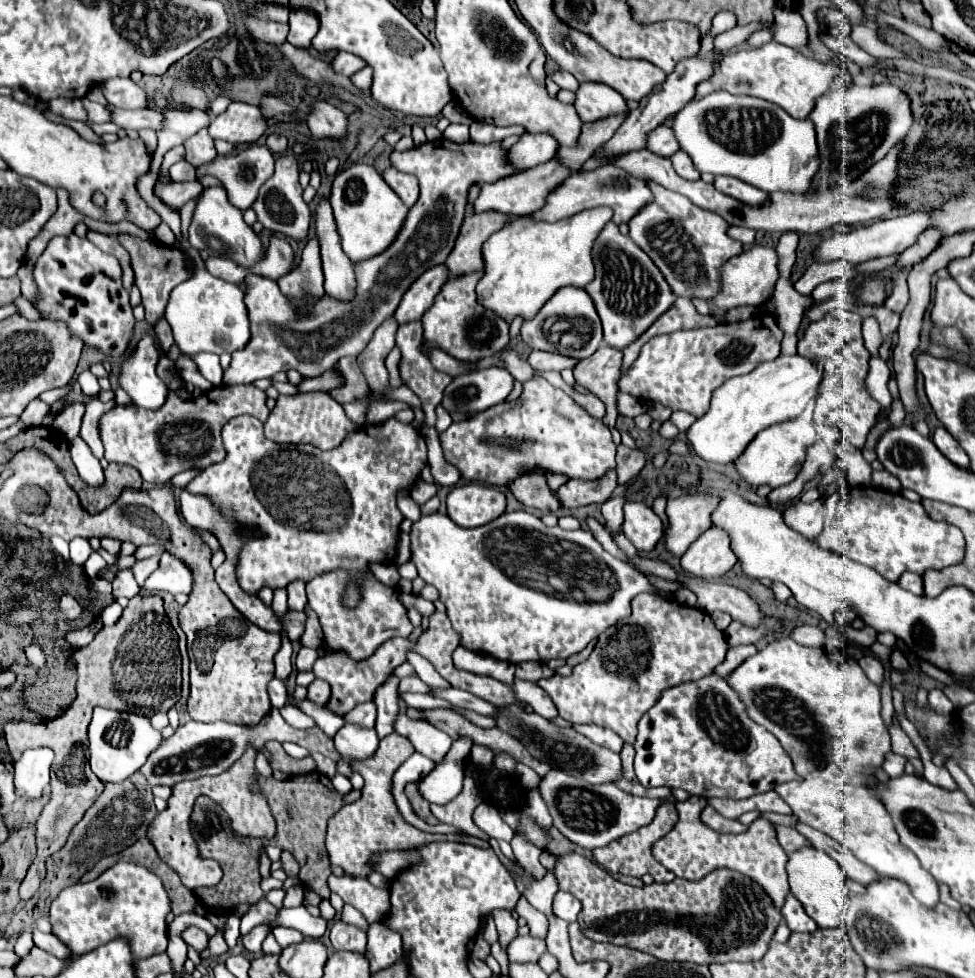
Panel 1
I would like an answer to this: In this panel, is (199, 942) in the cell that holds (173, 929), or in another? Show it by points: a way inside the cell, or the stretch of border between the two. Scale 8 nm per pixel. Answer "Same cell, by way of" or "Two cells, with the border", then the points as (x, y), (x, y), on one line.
Two cells, with the border (181, 937), (182, 933), (188, 927), (192, 926), (197, 927), (202, 931), (205, 931), (209, 938)

